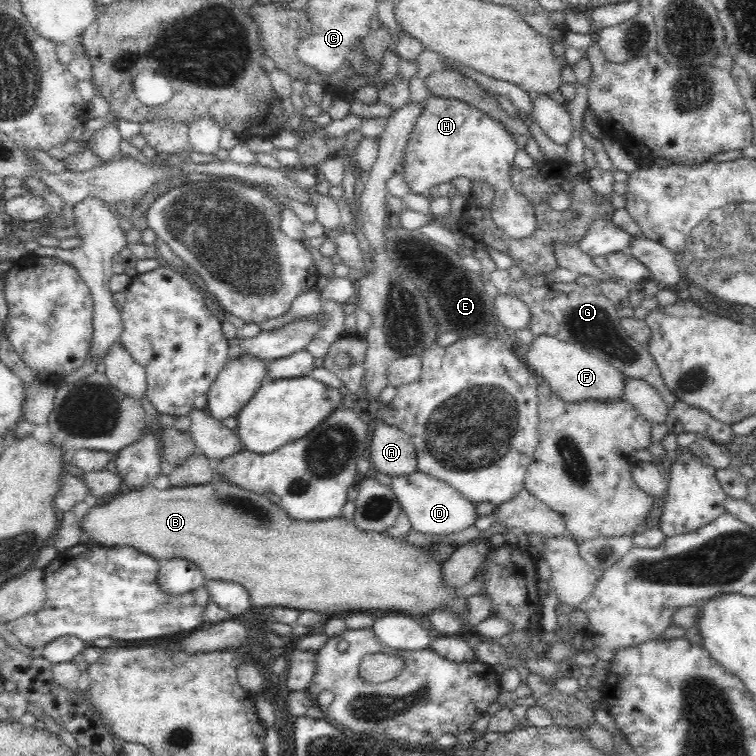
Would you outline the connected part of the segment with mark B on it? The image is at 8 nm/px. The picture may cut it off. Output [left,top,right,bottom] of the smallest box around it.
[80,479,466,620]

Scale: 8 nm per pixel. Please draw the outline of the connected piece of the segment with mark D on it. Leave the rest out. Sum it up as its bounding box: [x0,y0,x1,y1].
[389,471,478,536]

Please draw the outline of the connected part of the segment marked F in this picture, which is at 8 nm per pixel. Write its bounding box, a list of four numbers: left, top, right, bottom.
[526,334,623,402]

